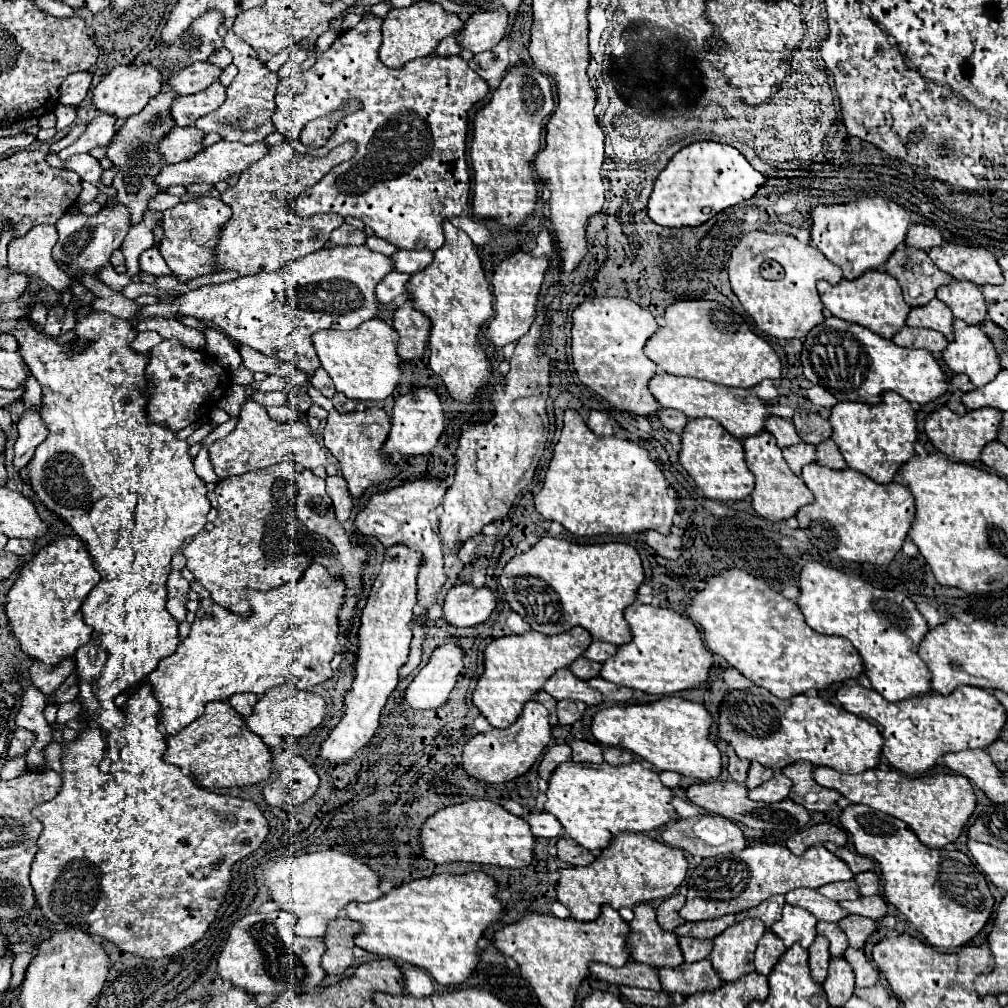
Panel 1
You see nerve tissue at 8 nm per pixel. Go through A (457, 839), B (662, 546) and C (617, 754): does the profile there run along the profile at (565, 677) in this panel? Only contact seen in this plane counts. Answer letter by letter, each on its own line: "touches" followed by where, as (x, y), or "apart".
A: apart
B: apart
C: apart

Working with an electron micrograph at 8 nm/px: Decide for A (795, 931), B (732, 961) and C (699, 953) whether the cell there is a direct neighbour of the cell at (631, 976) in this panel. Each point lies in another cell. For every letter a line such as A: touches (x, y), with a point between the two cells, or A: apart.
A: apart
B: apart
C: apart

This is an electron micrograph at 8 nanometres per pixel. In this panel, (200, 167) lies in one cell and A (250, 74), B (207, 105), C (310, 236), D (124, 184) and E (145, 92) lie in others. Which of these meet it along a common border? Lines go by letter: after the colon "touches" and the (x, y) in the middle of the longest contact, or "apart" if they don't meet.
A: touches (241, 142)
B: apart
C: touches (255, 161)
D: touches (155, 175)
E: apart

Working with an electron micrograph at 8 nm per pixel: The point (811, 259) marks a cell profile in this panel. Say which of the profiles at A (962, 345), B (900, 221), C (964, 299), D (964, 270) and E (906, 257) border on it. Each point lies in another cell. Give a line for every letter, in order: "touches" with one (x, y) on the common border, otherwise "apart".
A: apart
B: touches (827, 259)
C: apart
D: apart
E: apart

